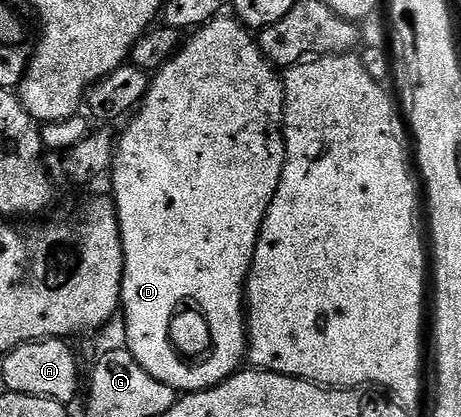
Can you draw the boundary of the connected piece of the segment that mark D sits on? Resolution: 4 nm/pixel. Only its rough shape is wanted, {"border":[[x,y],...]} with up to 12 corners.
{"border":[[236,18],[116,141],[129,353],[178,394],[246,359],[285,85]]}

